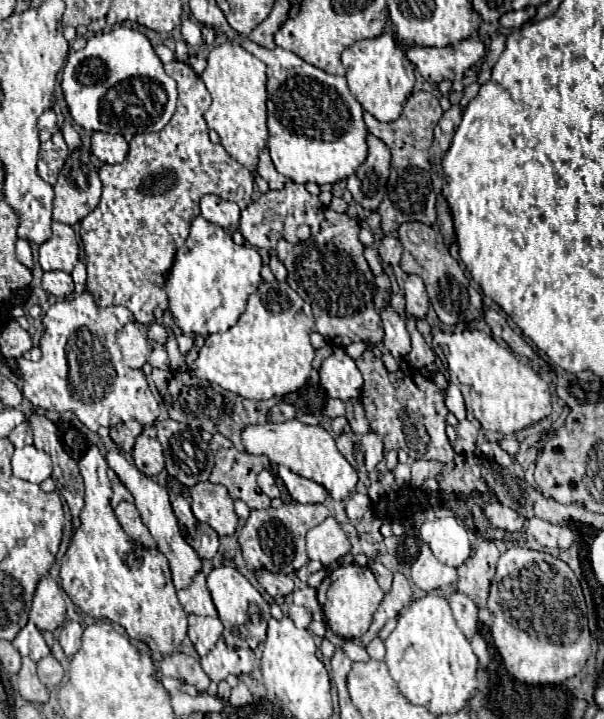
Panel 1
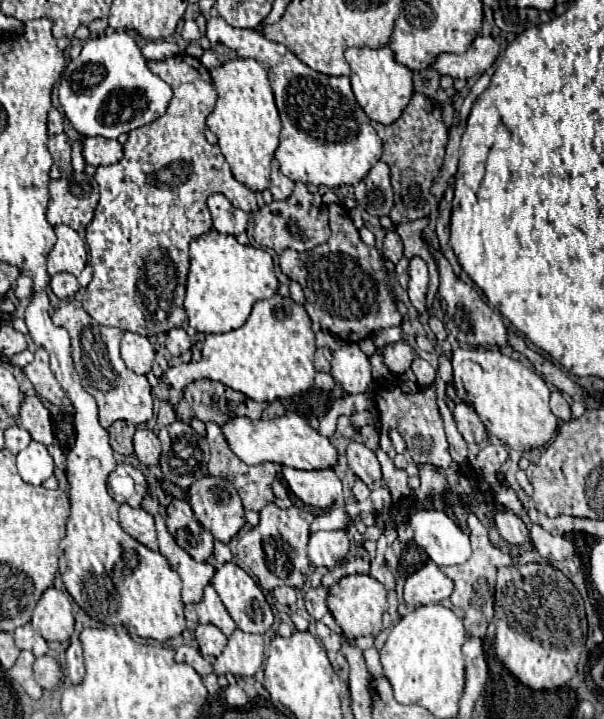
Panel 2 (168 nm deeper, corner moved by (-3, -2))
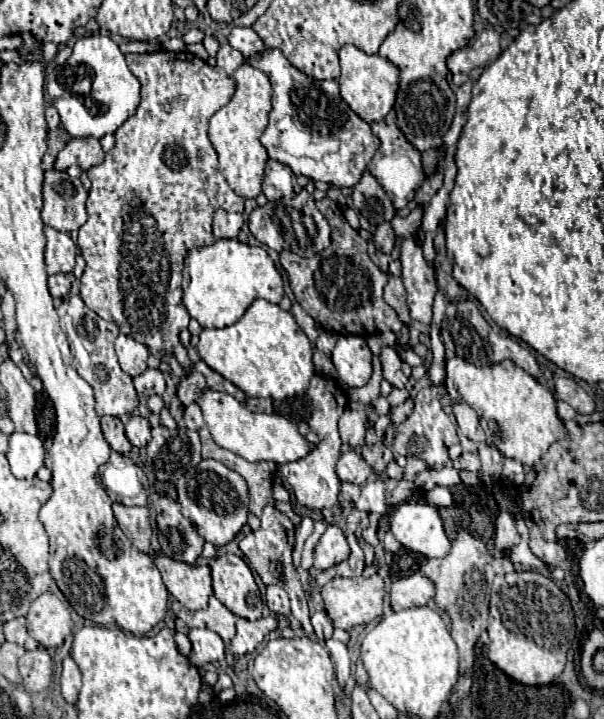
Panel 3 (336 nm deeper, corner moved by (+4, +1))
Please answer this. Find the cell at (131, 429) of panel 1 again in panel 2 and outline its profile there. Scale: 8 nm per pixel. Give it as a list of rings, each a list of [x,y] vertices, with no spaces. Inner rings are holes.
[[[116,421],[108,427],[110,433],[110,445],[116,453],[120,455],[132,455],[134,447],[132,447],[132,437],[134,437],[136,427],[128,421]]]

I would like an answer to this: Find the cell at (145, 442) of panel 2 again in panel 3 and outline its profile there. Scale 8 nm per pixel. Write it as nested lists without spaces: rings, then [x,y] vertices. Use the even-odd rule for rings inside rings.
[[[133,416],[127,424],[125,424],[125,434],[129,438],[129,442],[135,446],[135,448],[145,448],[149,438],[151,438],[151,426],[149,426],[149,420],[147,418],[141,418],[141,416]]]

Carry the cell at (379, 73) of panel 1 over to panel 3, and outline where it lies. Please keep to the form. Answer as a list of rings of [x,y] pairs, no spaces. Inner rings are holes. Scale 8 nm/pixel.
[[[349,44],[339,50],[339,60],[341,60],[341,76],[339,76],[341,98],[365,122],[383,120],[395,104],[395,96],[399,90],[399,68],[391,64],[387,58],[381,58],[379,54],[365,54],[363,50]]]

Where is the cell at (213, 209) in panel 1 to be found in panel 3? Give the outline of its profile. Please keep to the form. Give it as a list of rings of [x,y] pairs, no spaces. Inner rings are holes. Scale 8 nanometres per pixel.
[[[219,208],[213,214],[213,234],[215,238],[237,238],[243,226],[243,216],[237,212],[227,212]]]

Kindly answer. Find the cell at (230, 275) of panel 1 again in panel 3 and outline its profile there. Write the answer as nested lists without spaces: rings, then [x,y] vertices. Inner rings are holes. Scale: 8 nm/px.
[[[215,240],[211,246],[191,248],[185,256],[183,306],[203,328],[225,328],[235,324],[257,298],[273,304],[279,304],[283,298],[281,274],[263,248],[239,240]]]

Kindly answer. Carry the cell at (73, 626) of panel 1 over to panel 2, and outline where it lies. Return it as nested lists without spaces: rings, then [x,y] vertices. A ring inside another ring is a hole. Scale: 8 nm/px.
[[[72,641],[70,647],[66,649],[66,671],[72,685],[78,685],[84,679],[84,657],[80,641]]]

